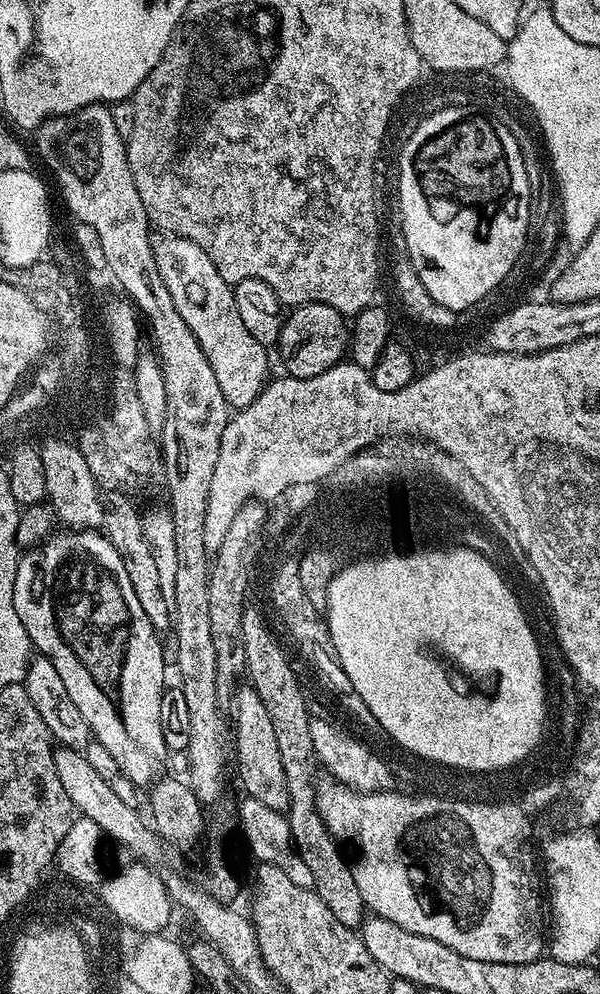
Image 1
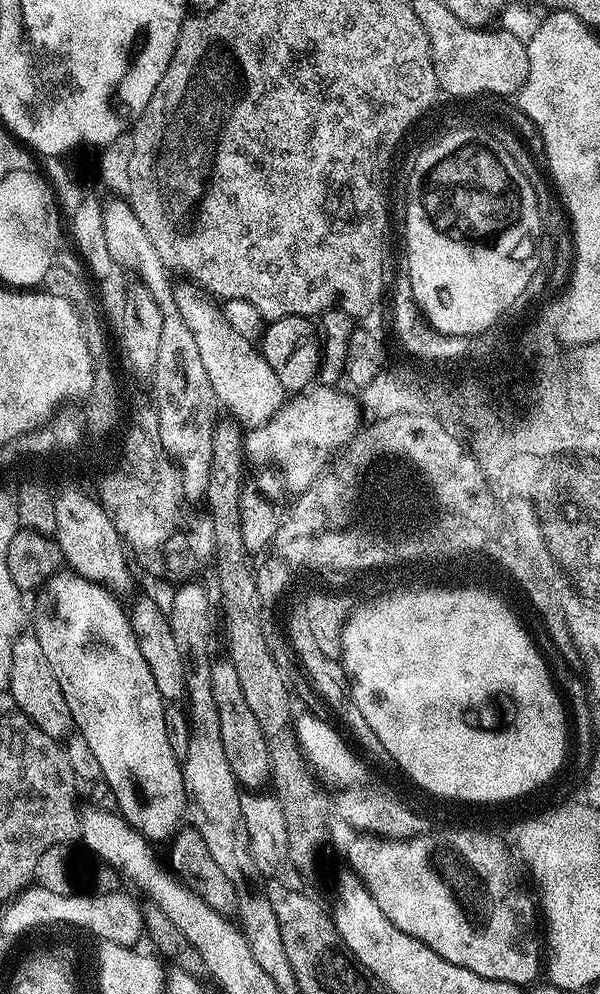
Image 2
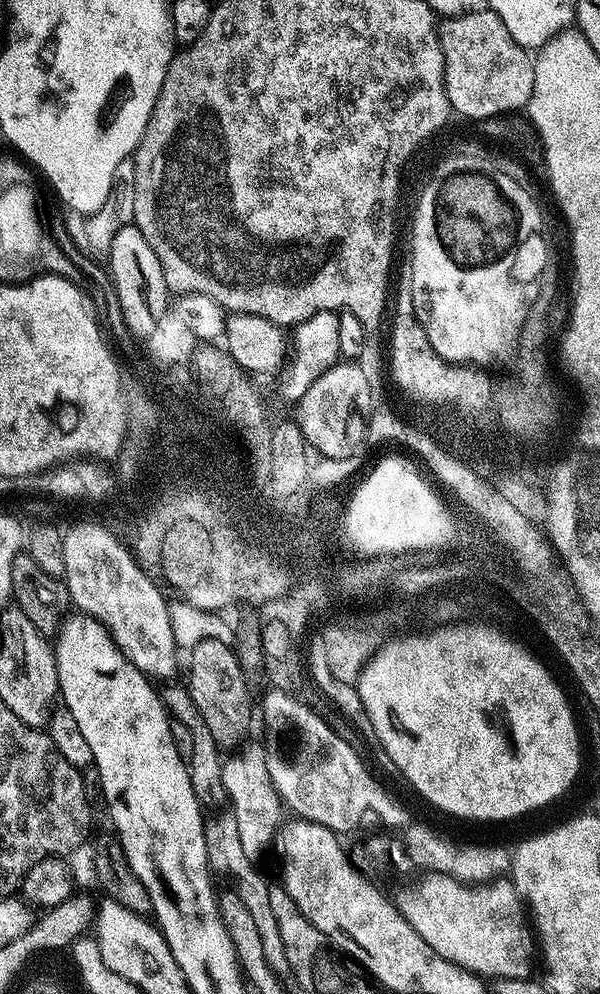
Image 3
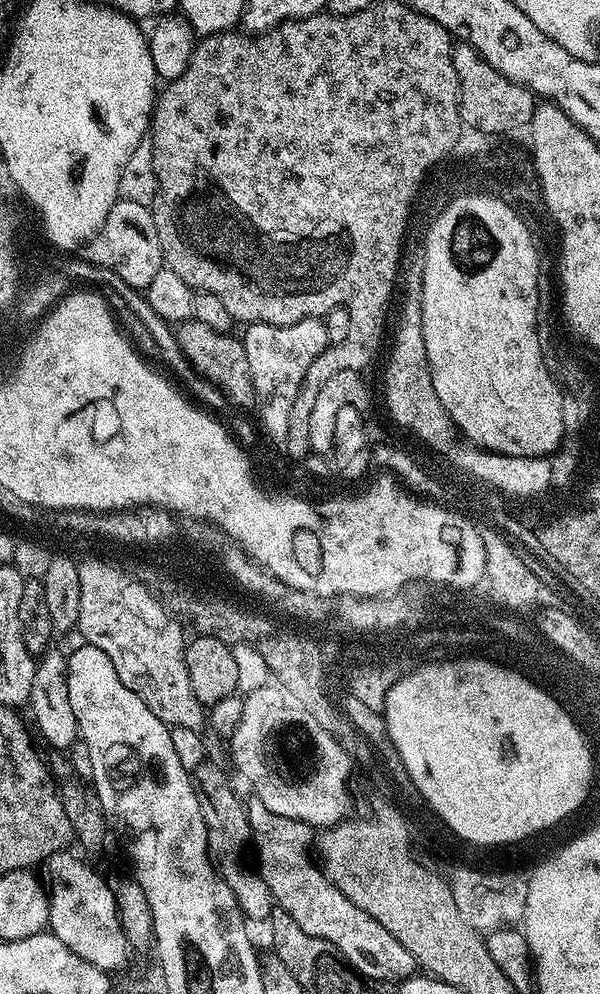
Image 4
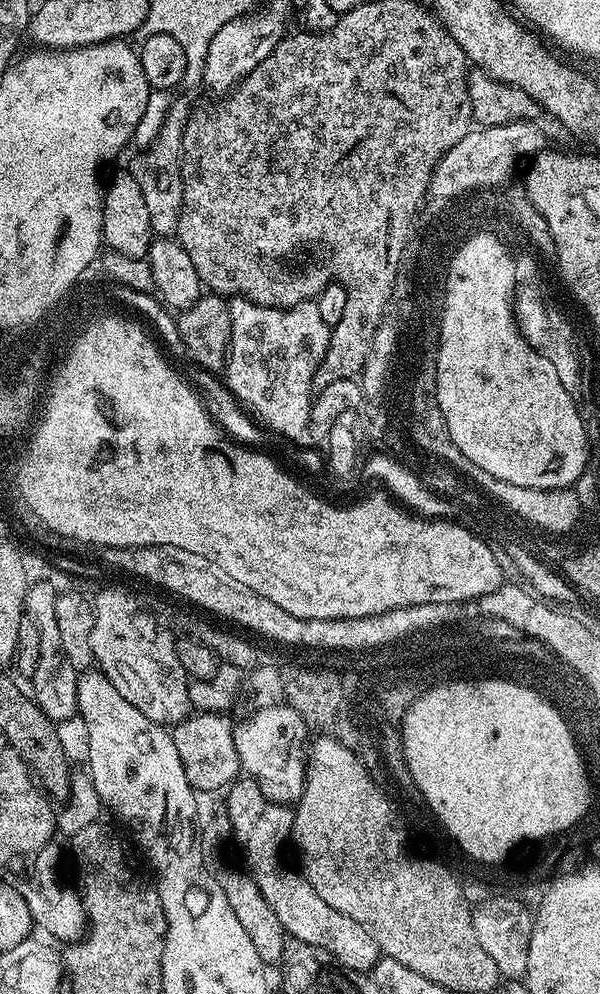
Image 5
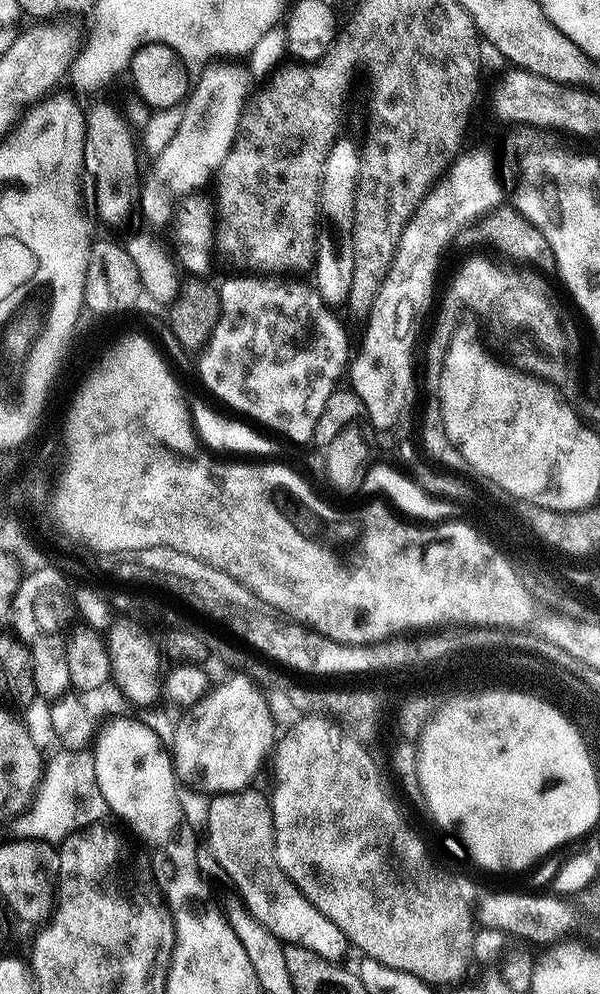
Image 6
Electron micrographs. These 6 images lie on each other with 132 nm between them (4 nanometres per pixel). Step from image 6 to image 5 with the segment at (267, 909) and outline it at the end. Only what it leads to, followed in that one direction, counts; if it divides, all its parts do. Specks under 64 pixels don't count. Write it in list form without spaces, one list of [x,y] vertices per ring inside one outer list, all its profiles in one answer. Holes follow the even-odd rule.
[[[250,778],[233,780],[226,789],[226,795],[226,811],[232,823],[235,843],[240,843],[240,848],[244,851],[243,863],[247,875],[252,877],[258,890],[262,890],[262,898],[266,898],[270,910],[274,910],[285,933],[293,940],[310,942],[310,946],[326,950],[339,964],[350,970],[371,973],[372,967],[382,955],[374,938],[370,938],[370,934],[366,934],[366,930],[362,930],[354,918],[346,918],[346,914],[341,914],[323,898],[318,898],[308,879],[295,867],[288,868],[284,861],[284,847],[289,847],[292,834],[293,809],[266,798],[258,782]]]

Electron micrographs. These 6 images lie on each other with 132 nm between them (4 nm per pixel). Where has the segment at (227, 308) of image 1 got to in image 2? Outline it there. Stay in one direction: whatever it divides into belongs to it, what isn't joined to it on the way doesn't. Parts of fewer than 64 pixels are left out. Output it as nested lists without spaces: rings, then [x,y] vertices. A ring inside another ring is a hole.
[[[190,282],[180,284],[175,287],[175,305],[183,322],[190,327],[217,401],[230,408],[229,413],[243,427],[260,428],[288,399],[278,374],[266,362],[259,347],[226,322],[221,307],[209,295]]]

